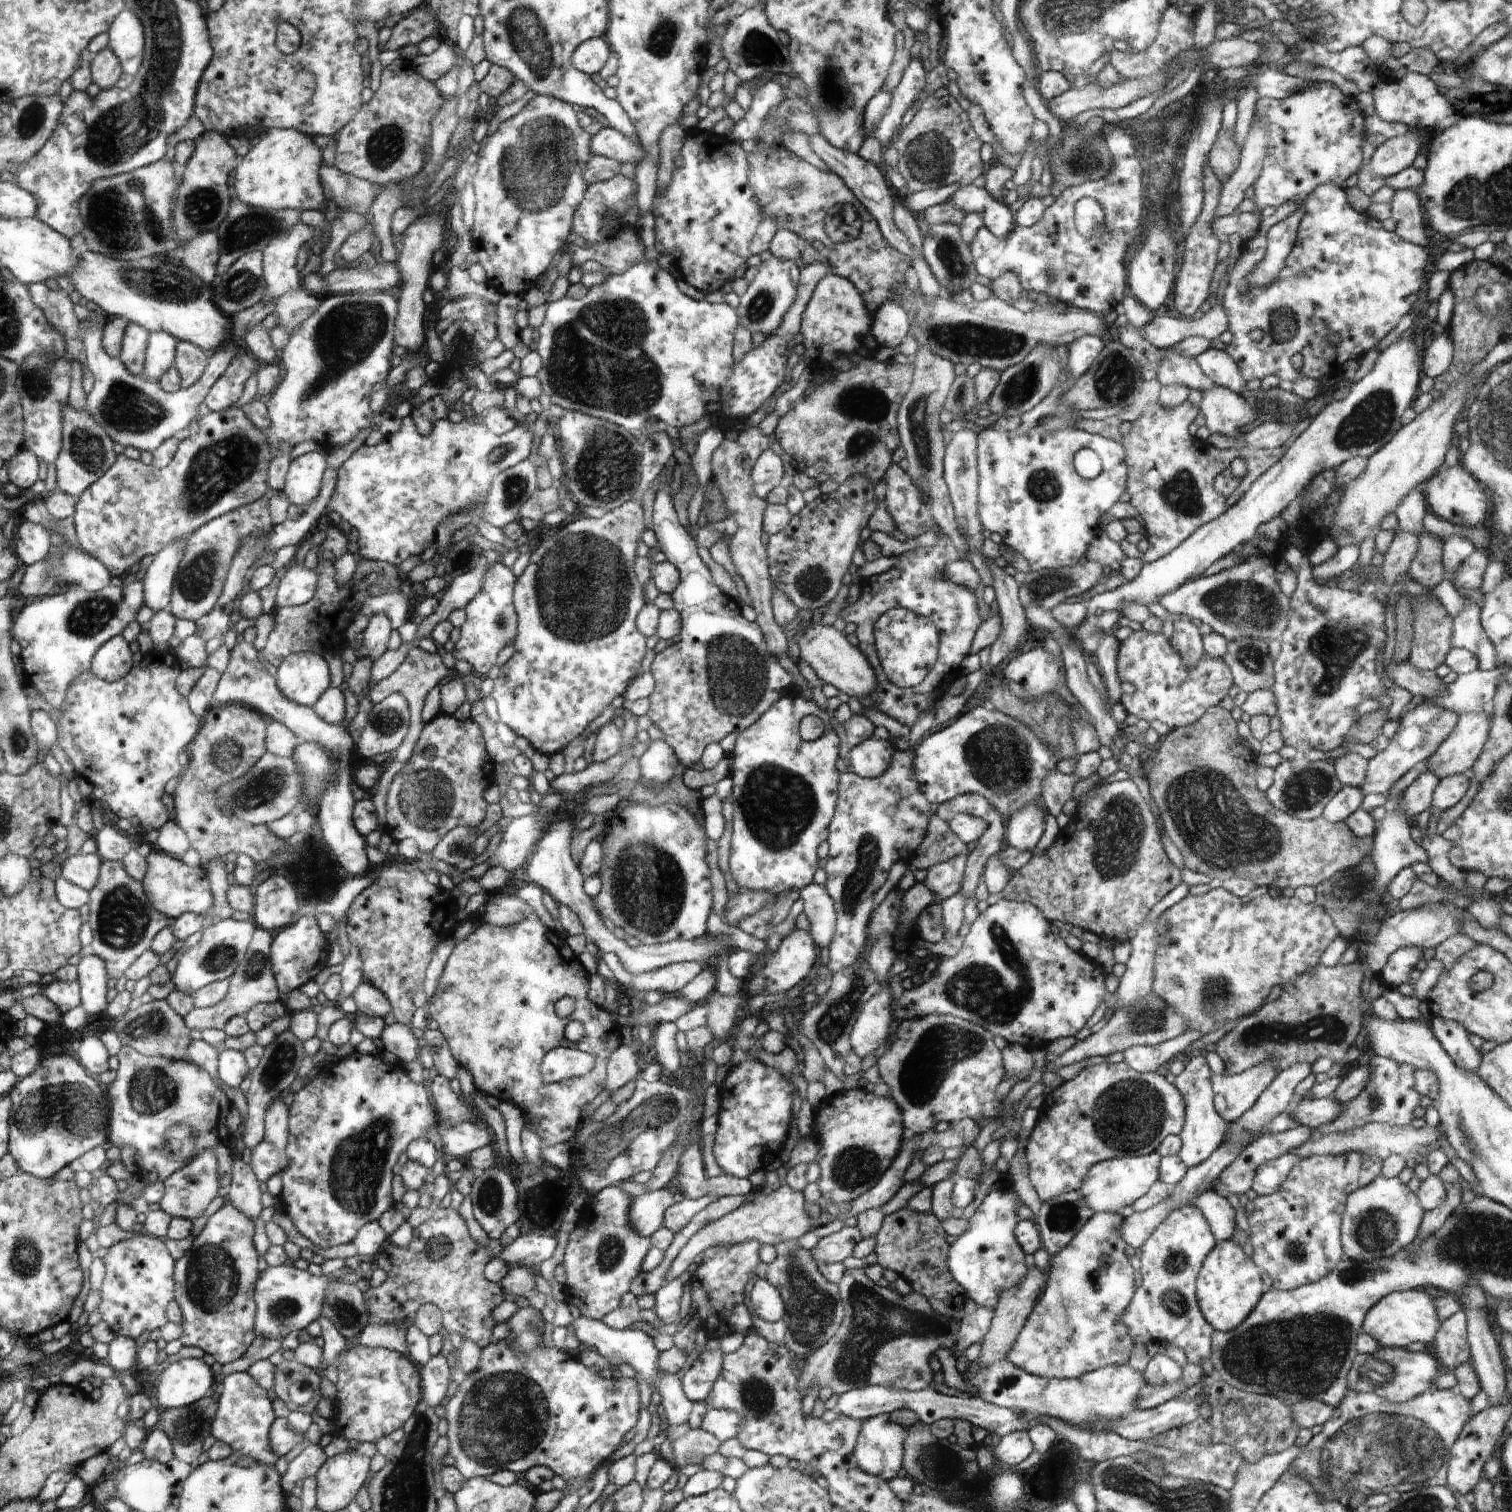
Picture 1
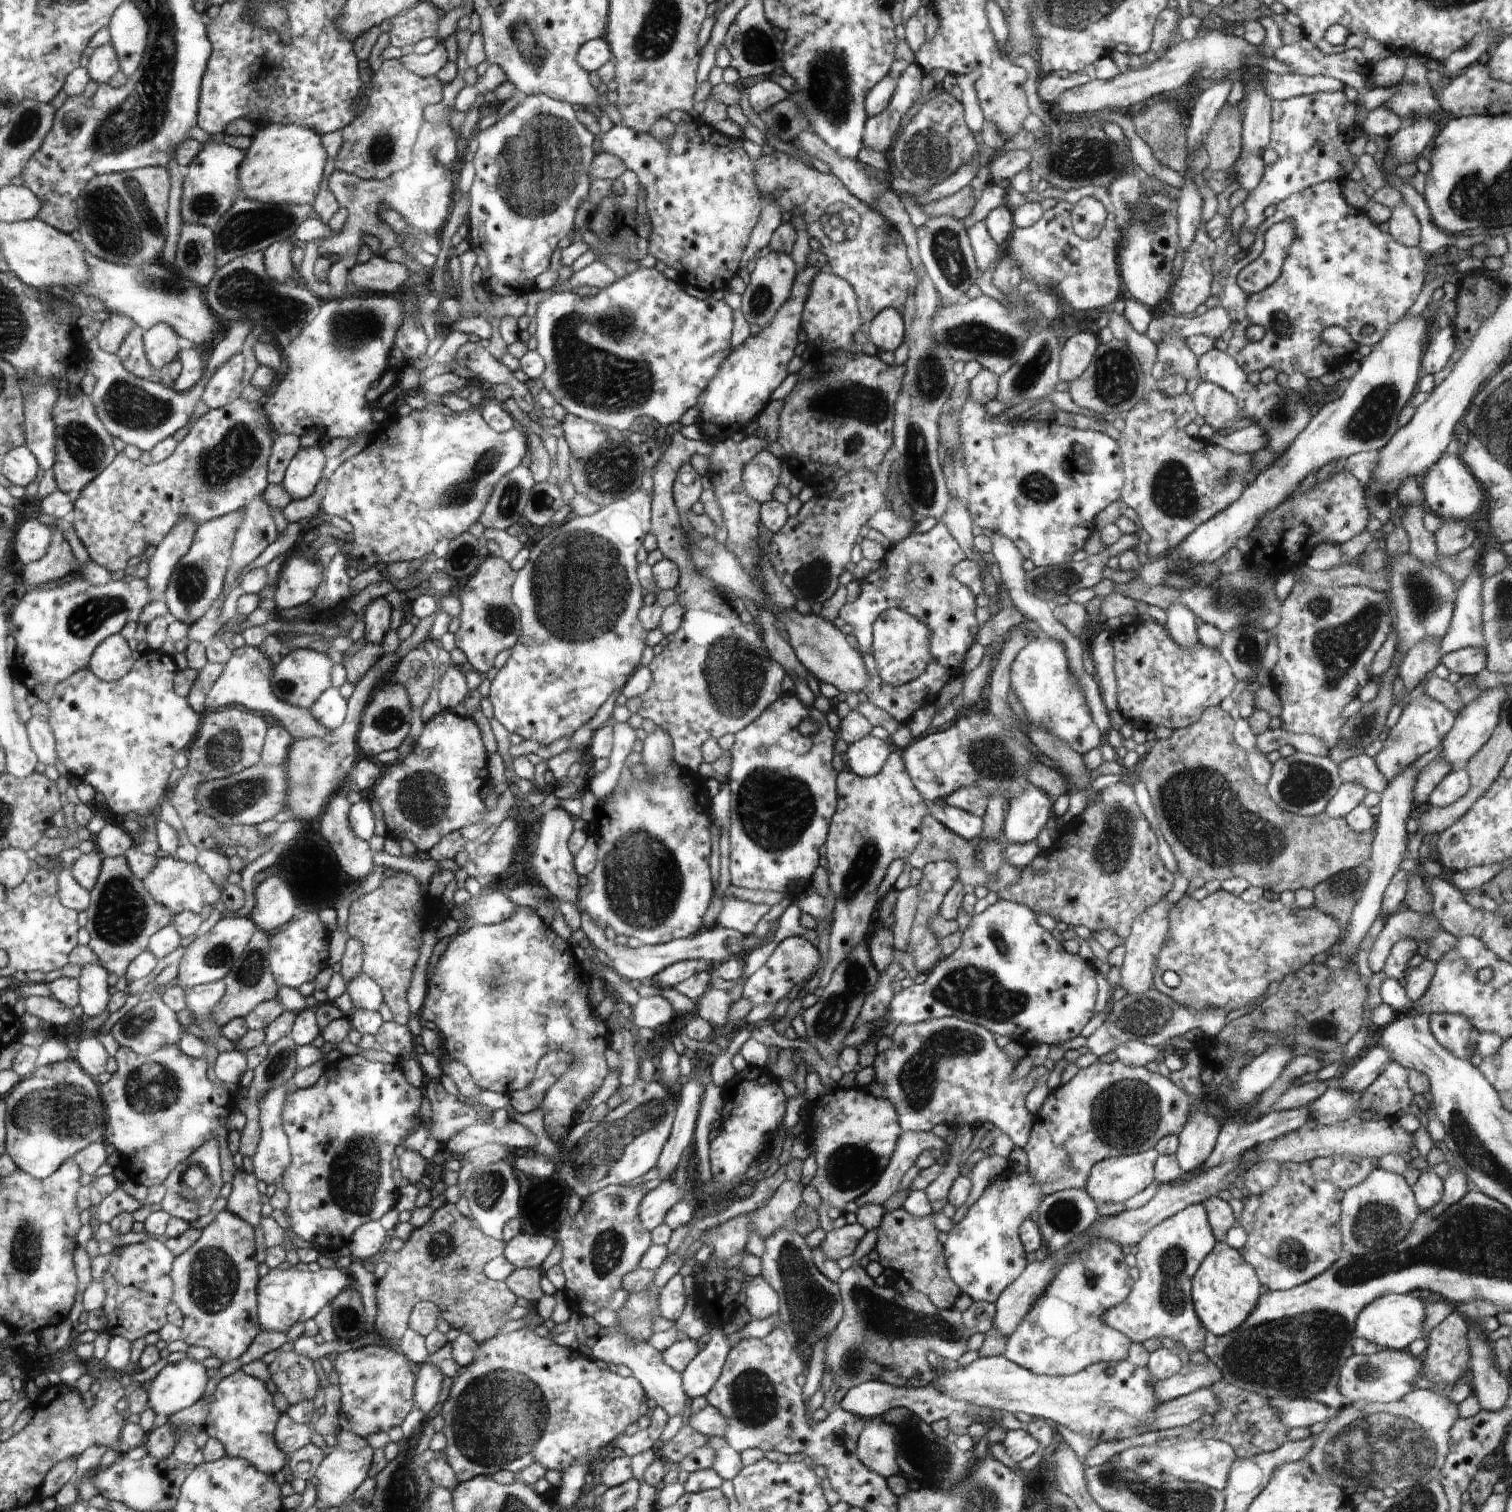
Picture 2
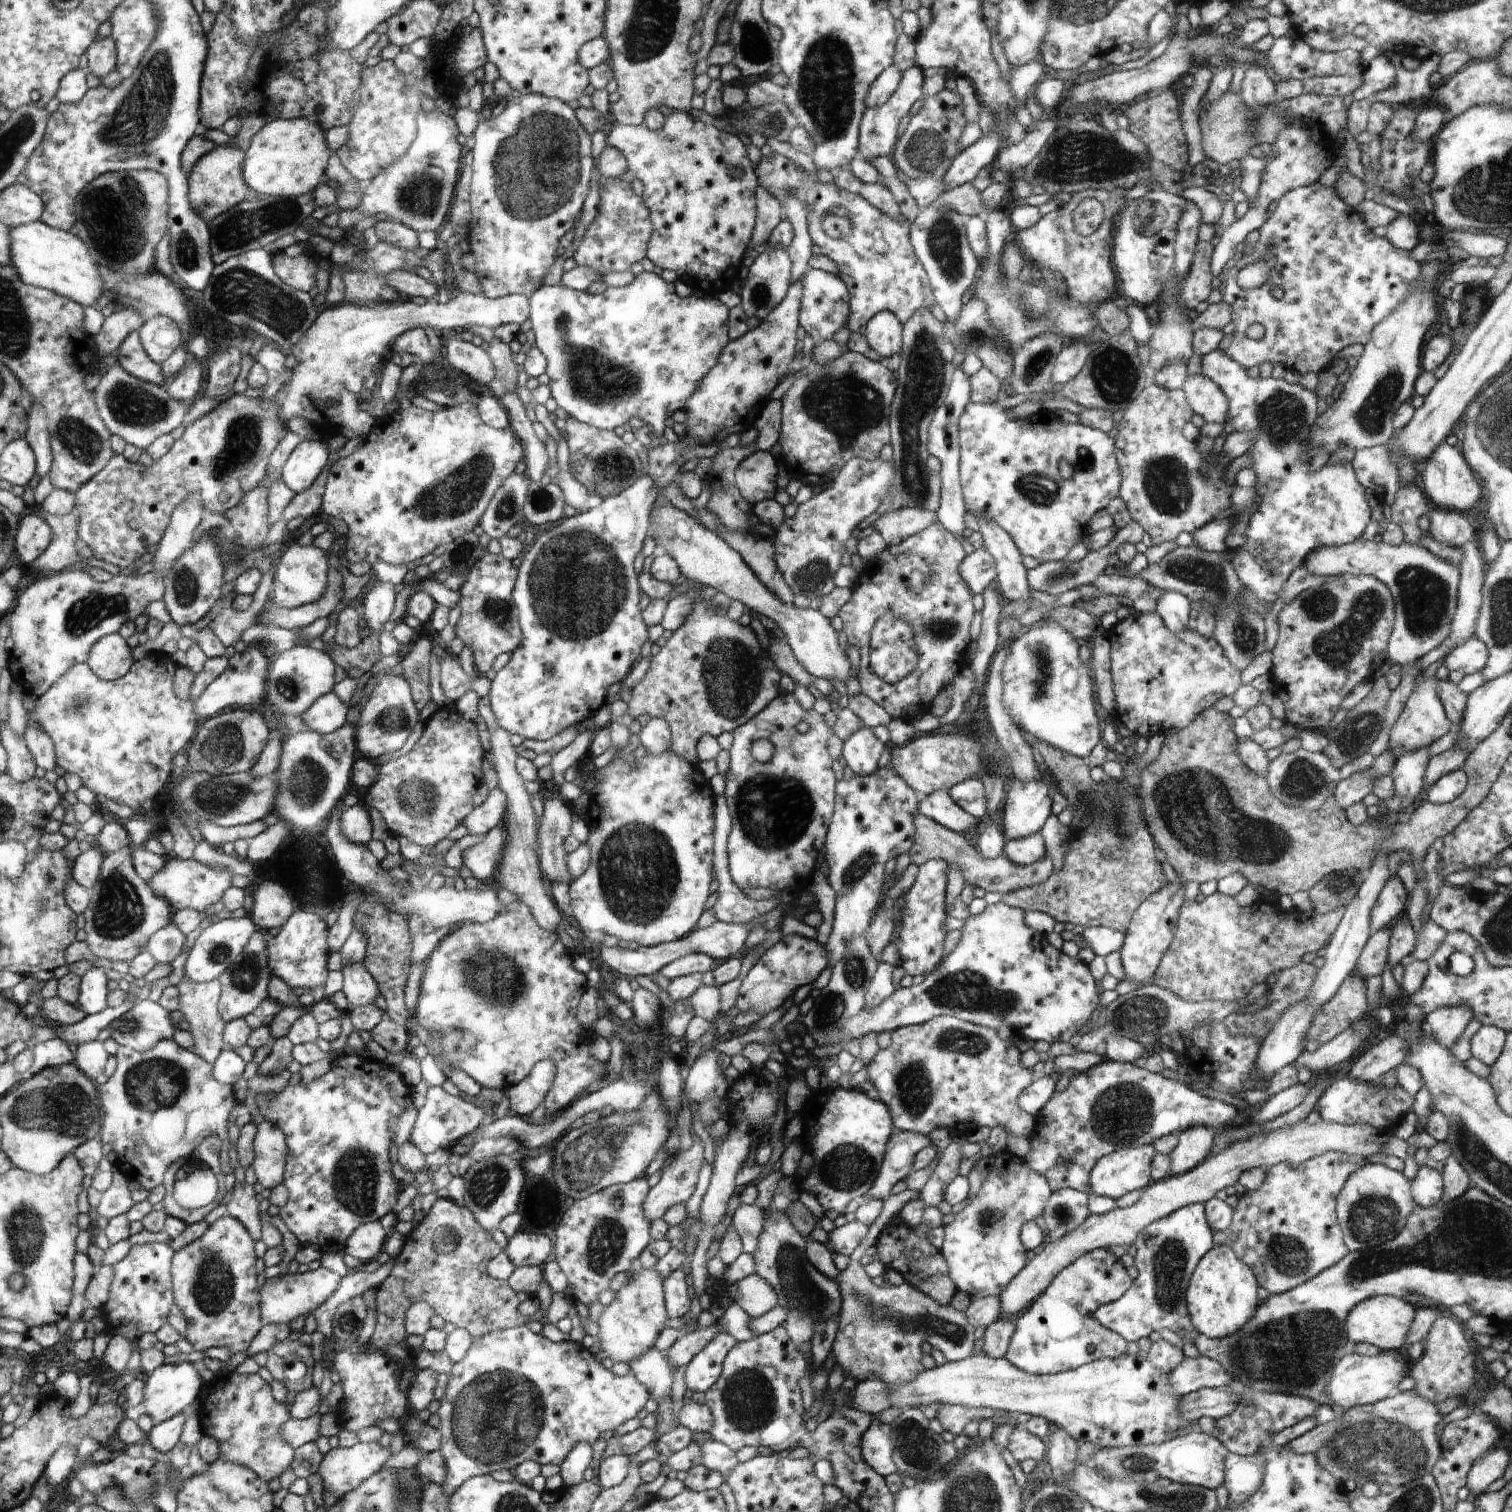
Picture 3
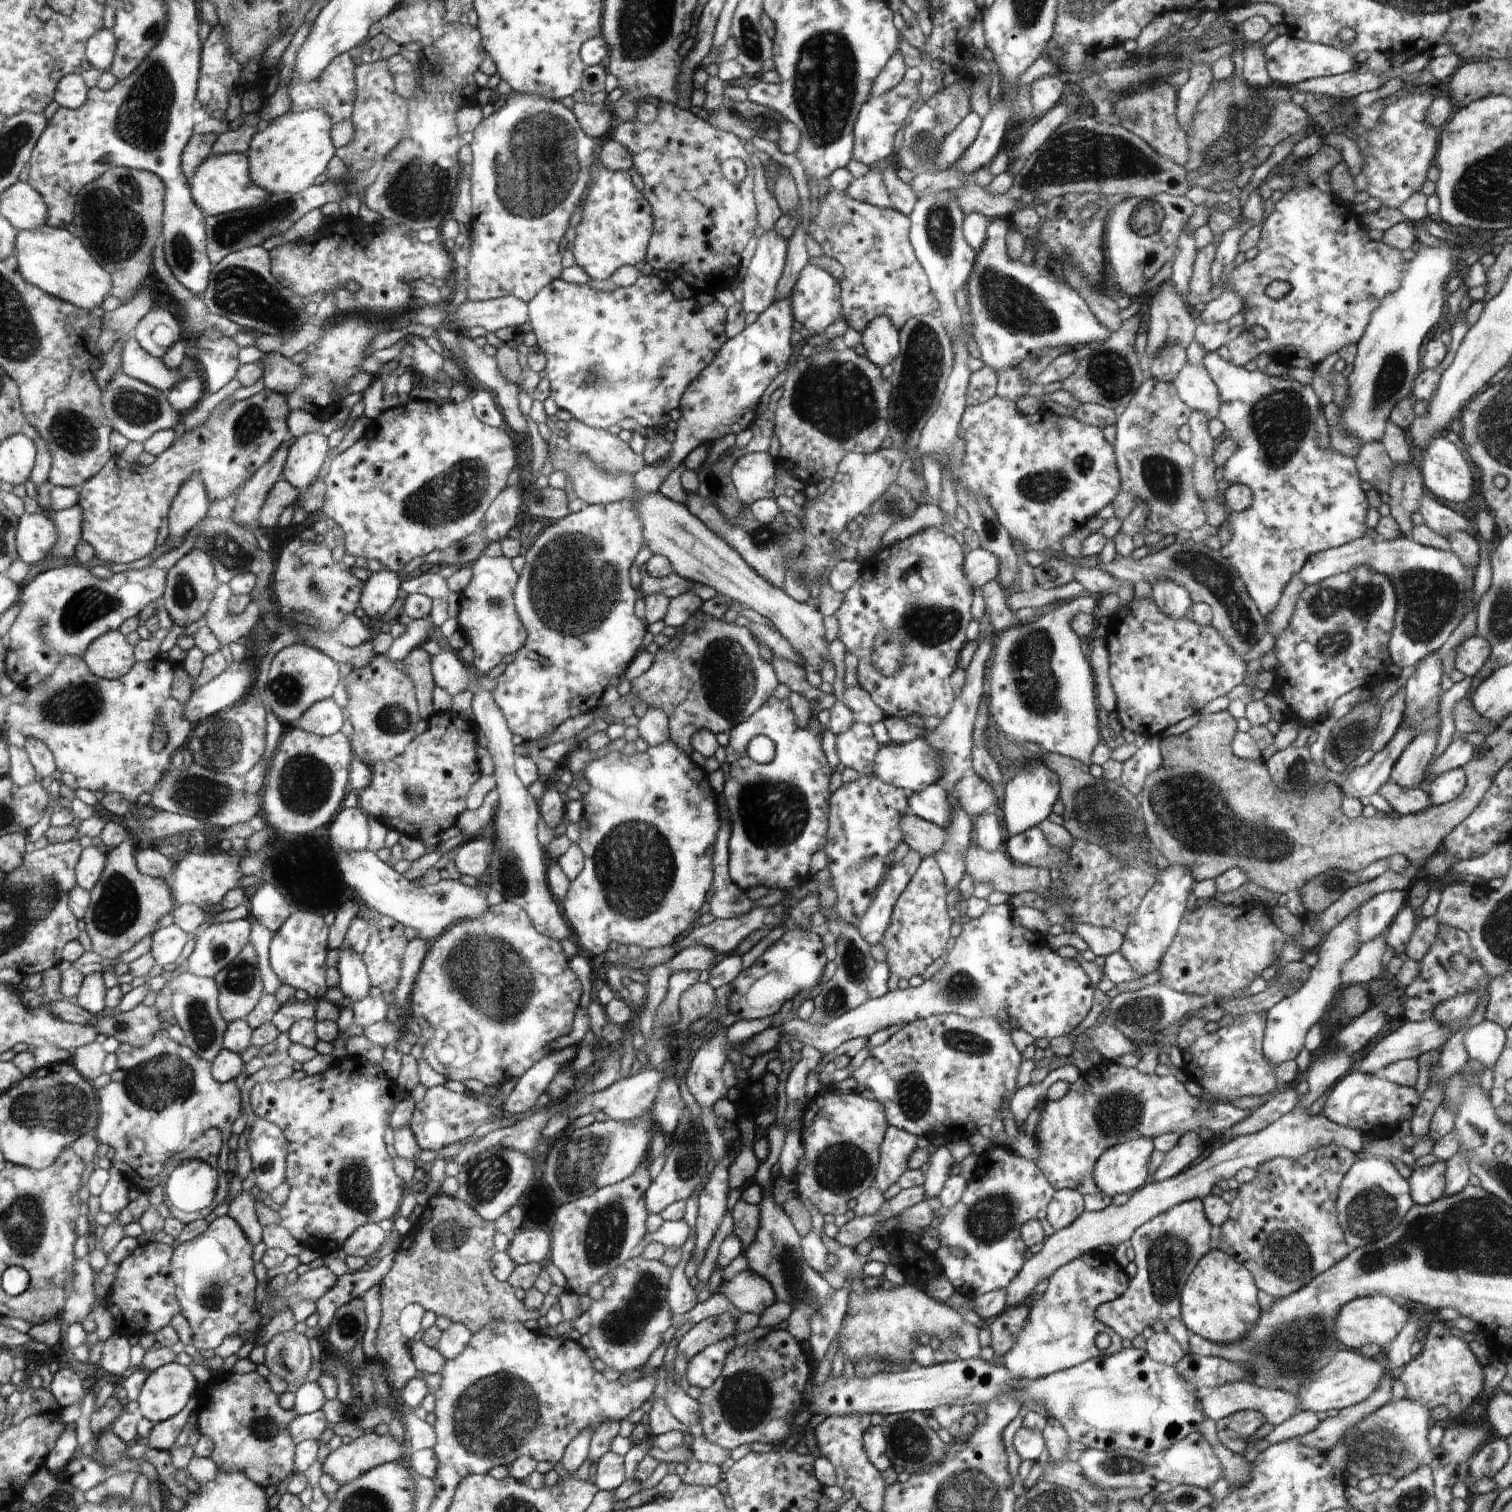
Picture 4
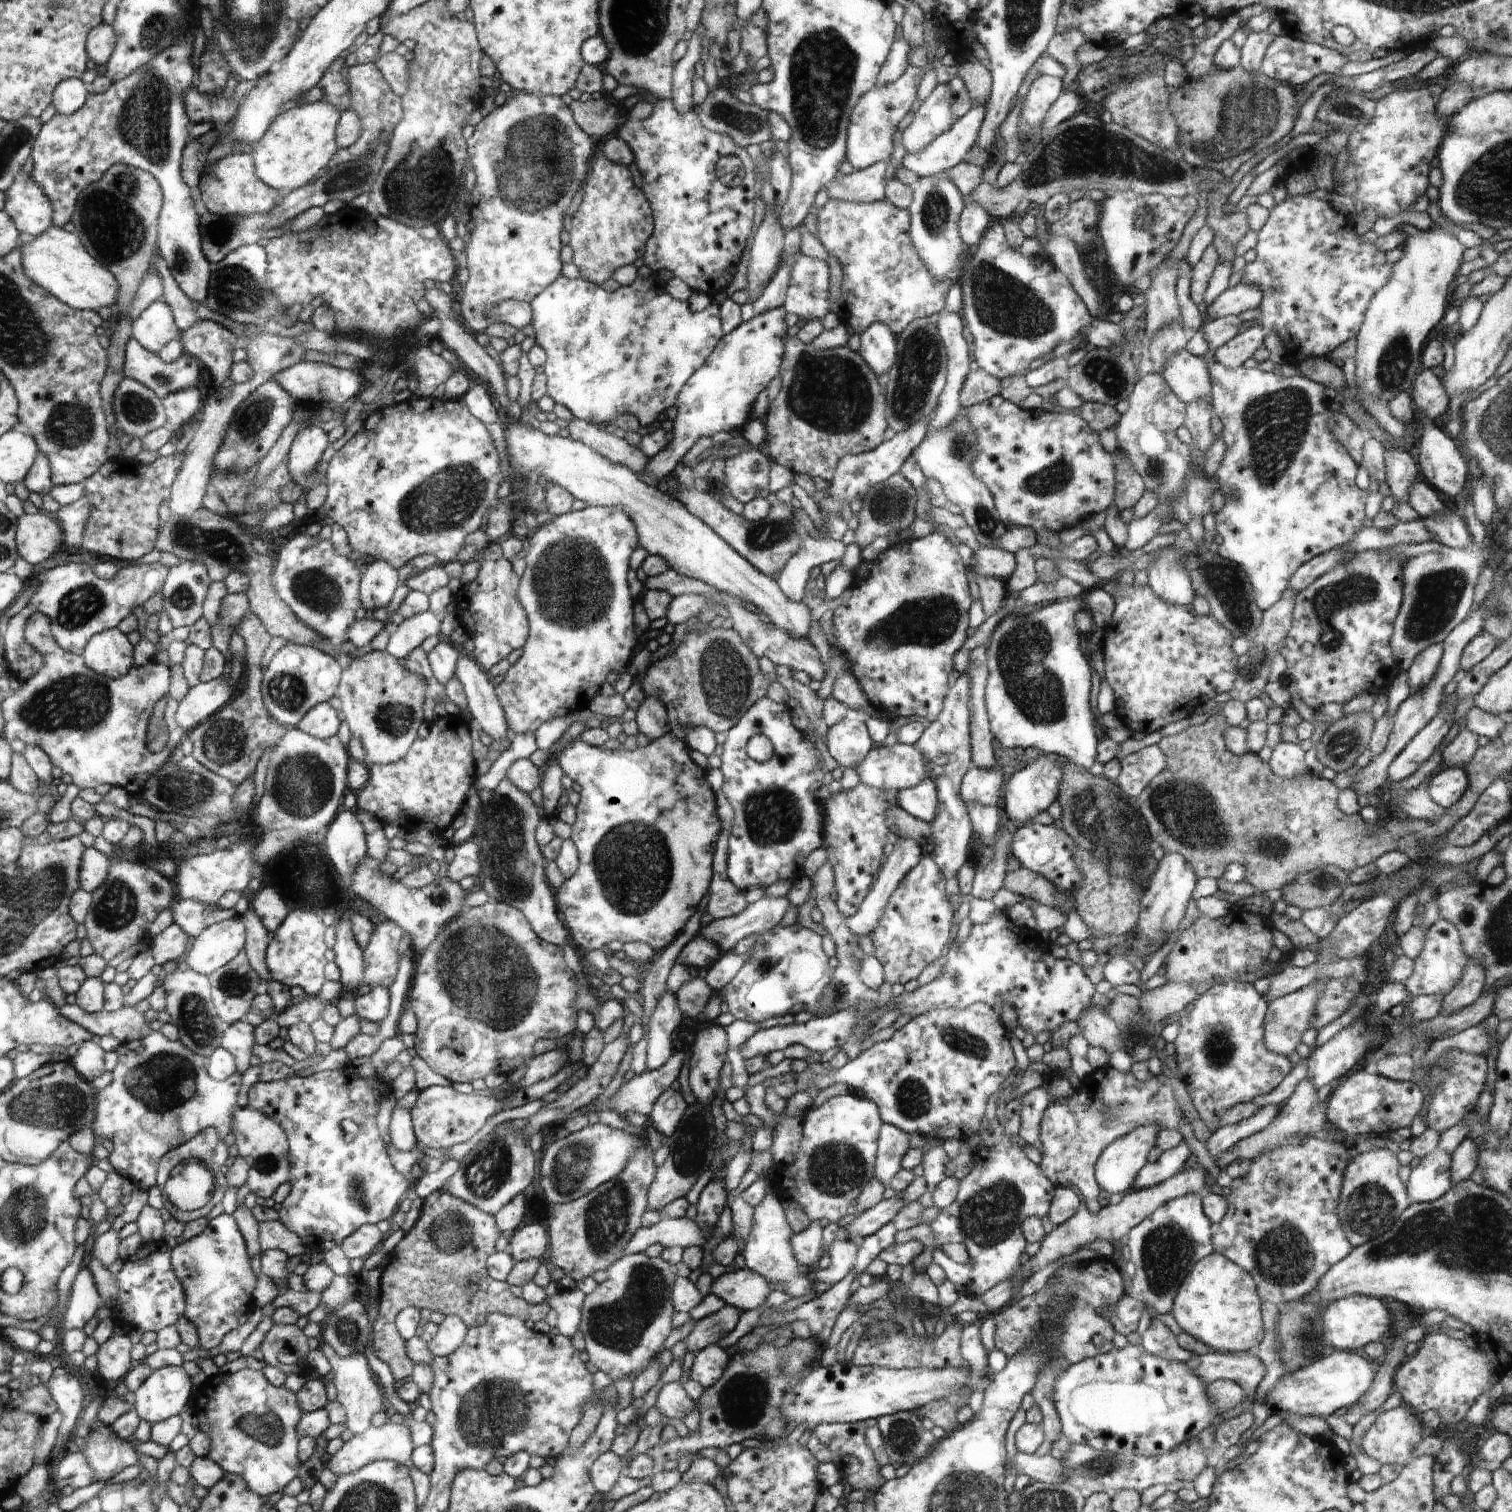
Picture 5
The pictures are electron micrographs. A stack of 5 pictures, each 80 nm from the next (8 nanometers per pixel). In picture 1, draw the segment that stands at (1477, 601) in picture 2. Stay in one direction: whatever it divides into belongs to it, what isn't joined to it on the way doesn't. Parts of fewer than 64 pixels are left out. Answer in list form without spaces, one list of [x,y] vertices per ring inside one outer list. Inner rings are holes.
[[[1468,595],[1463,597],[1464,608],[1453,618],[1453,647],[1465,648],[1472,652],[1482,670],[1494,670],[1499,666],[1499,656],[1480,624],[1481,609]]]

